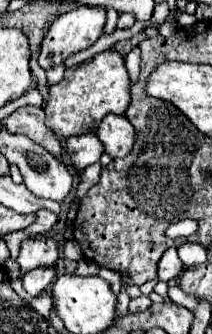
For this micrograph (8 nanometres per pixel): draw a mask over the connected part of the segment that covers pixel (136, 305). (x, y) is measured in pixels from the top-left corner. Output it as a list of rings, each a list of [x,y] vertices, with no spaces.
[[[140,295],[138,299],[132,299],[130,305],[128,305],[128,313],[140,313],[140,311],[146,311],[148,307],[152,305],[152,301],[146,297],[146,295]]]

